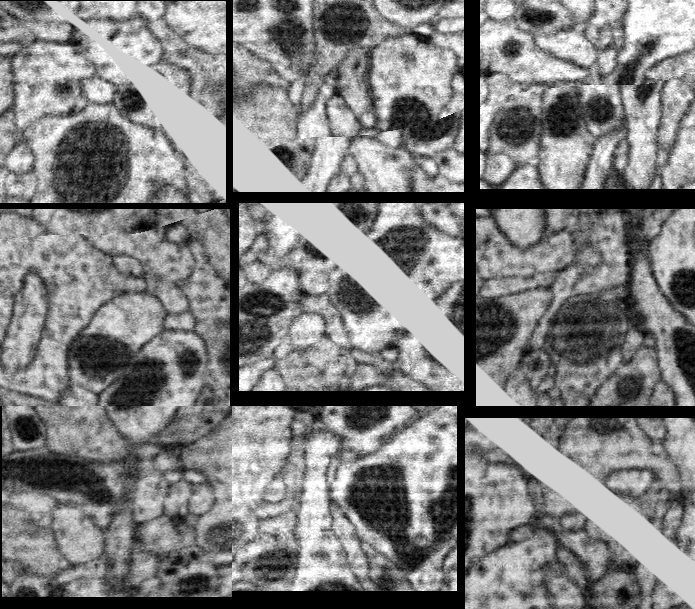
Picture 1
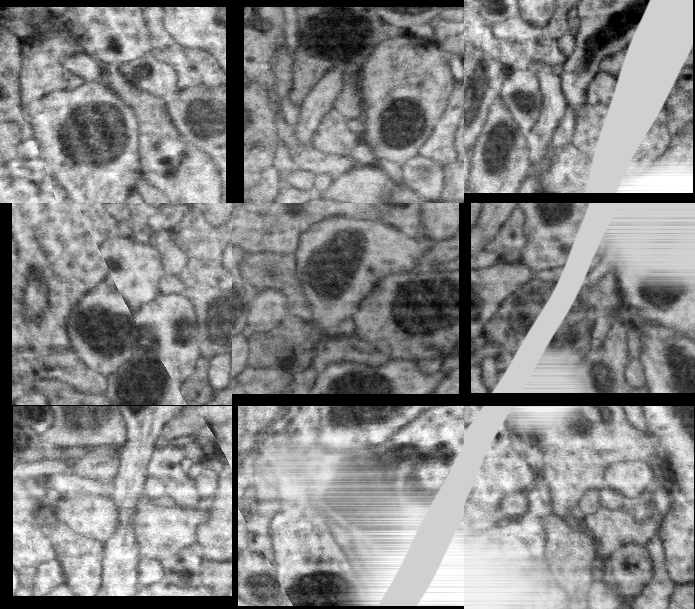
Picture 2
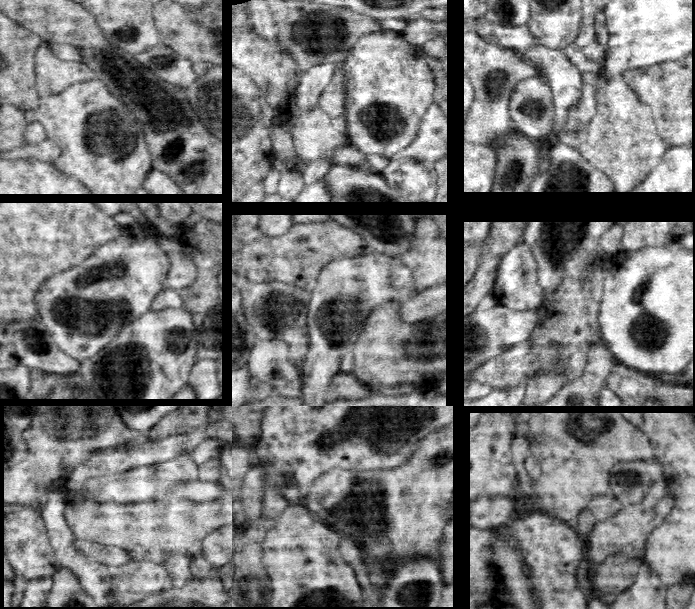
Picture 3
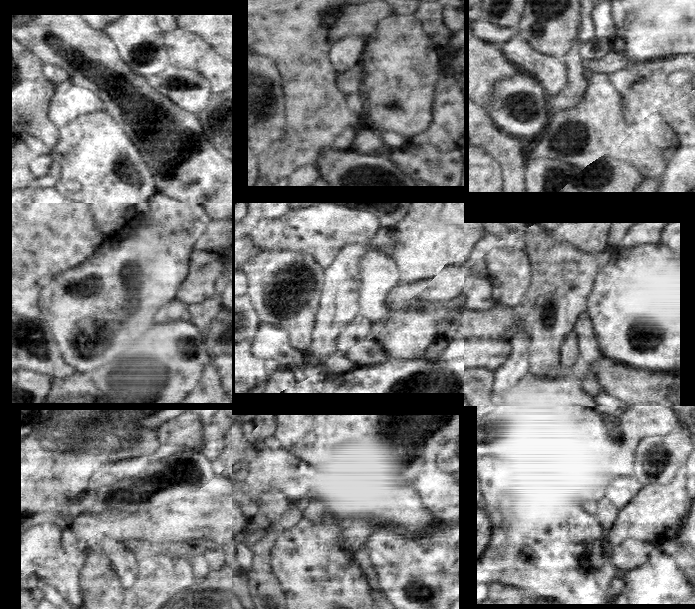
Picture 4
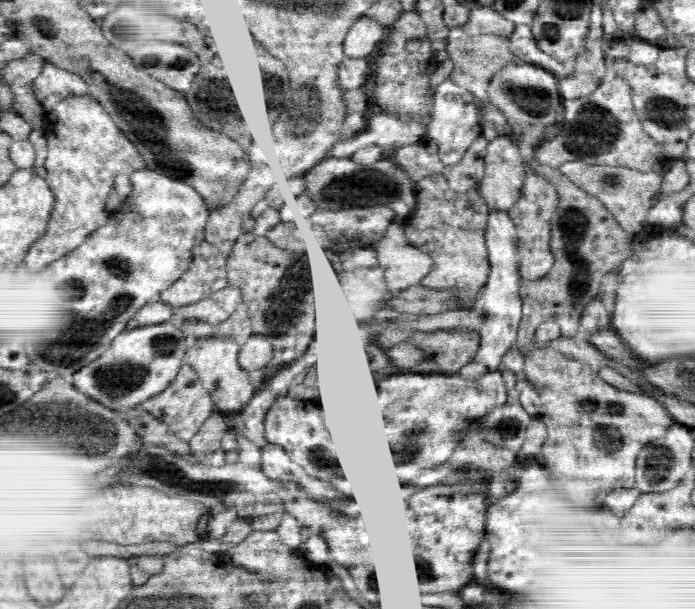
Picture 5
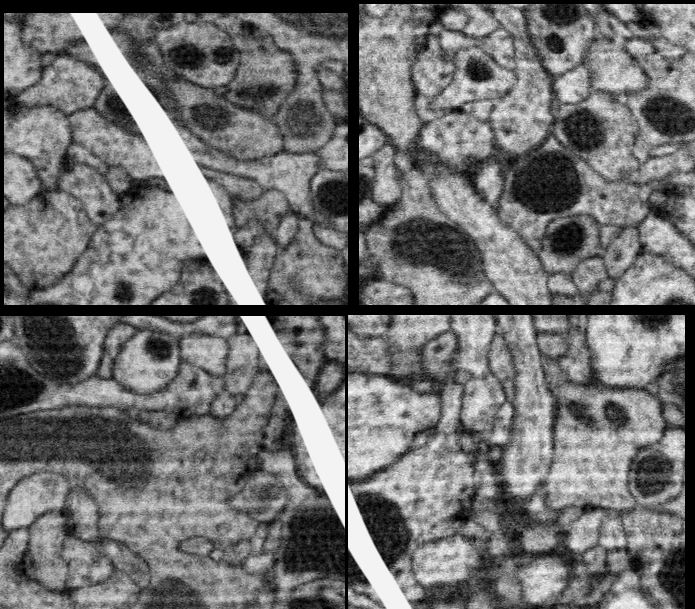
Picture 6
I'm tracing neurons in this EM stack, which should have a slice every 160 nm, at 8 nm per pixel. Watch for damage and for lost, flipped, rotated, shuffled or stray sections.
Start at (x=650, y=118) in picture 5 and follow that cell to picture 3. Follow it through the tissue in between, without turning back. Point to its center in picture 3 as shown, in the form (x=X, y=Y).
(x=675, y=91)

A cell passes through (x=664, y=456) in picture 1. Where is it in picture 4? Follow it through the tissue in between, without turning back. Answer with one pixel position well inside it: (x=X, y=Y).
(x=594, y=420)

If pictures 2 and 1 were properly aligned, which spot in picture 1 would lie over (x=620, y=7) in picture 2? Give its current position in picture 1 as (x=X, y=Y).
(x=667, y=13)

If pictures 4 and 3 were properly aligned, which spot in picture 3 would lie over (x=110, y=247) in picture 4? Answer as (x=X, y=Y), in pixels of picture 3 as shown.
(x=98, y=236)

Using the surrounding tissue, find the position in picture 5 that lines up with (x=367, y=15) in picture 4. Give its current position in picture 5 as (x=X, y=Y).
(x=377, y=21)

